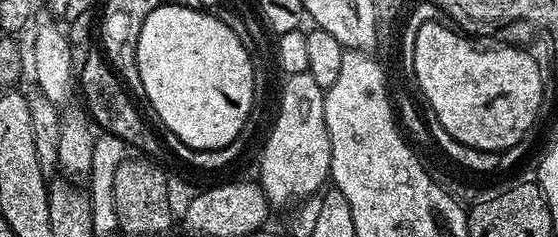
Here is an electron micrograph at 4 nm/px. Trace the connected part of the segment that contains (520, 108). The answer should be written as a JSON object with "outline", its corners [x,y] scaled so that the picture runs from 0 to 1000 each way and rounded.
{"outline":[[[797,89],[763,93],[753,110],[753,127],[746,143],[744,203],[742,203],[742,316],[753,354],[753,371],[760,388],[760,405],[767,405],[767,422],[774,439],[774,456],[781,473],[781,506],[789,523],[796,523],[796,540],[810,570],[821,599],[830,599],[835,616],[844,616],[849,633],[858,641],[873,641],[871,633],[889,633],[889,641],[901,641],[918,624],[927,599],[941,586],[950,561],[948,549],[955,540],[957,511],[968,498],[968,456],[971,430],[971,321],[968,262],[957,228],[944,219],[941,207],[923,207],[918,194],[901,190],[889,211],[855,211],[848,194],[841,156],[819,143],[806,131],[799,110]]]}

